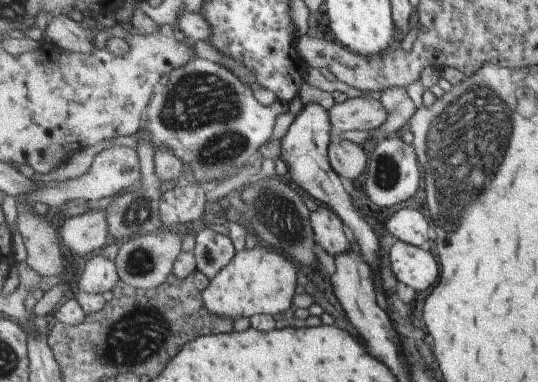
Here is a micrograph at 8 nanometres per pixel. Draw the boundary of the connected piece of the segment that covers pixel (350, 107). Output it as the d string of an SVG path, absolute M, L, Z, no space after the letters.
M360 95L335 103L330 109L330 119L338 131L370 131L380 129L388 119L388 109L378 99Z

